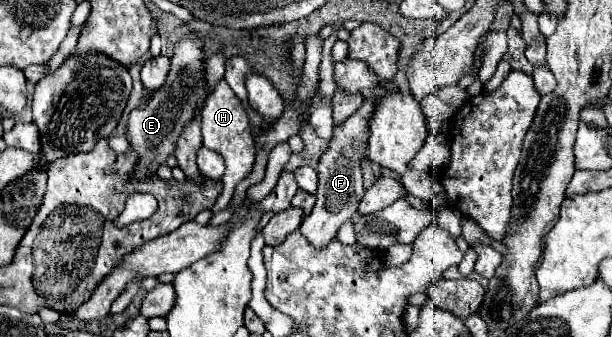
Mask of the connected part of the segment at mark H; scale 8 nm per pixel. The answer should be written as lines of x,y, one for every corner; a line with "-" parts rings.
220,81
214,87
214,91
210,93
210,97
206,99
206,103
202,107
202,137
204,137
204,145
208,149
216,149
226,161
226,173
222,179
224,189
222,189
222,195
218,197
216,205
212,207
212,211
220,211
230,203
234,187
252,173
254,159
256,159
256,143
252,139
254,131
252,131
252,125
244,111
244,105
236,99
234,91
224,81

